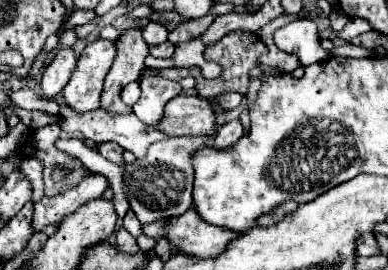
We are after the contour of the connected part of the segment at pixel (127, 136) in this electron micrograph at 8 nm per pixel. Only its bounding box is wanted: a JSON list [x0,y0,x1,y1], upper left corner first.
[57,105,165,157]

